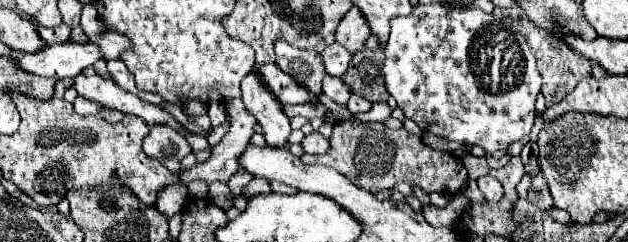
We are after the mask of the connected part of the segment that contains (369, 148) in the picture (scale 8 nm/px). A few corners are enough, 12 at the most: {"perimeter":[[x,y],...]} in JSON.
{"perimeter":[[345,120],[331,148],[301,156],[371,194],[399,182],[457,194],[467,170],[449,152],[383,124]]}

